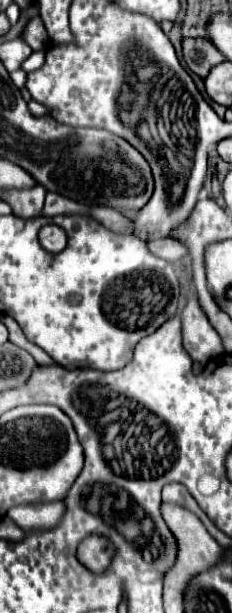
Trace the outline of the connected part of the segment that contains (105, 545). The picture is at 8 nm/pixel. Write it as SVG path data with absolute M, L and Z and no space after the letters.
M87 536L77 548L77 560L91 572L101 574L109 568L115 556L115 546L103 536Z

